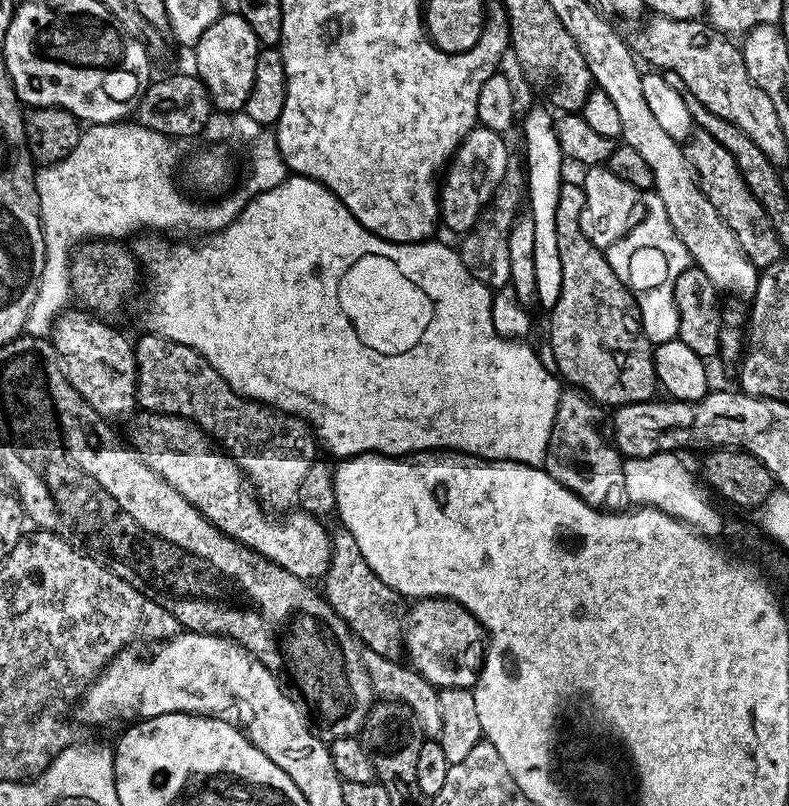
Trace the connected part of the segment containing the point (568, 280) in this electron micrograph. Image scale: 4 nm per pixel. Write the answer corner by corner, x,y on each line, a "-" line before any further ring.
565,182
560,185
560,197
558,198
558,210
556,211
556,229
558,230
558,258
562,258
562,294
558,294
558,302
550,310
552,325
548,328
547,339
550,341
550,344
558,344
558,342
568,342
568,340
570,340
570,342
576,342
576,340
580,340
580,338
584,336
586,340
596,340
596,342
598,342
598,340
600,340
600,342
604,342
604,340
616,340
616,344
618,344
620,332
630,332
630,334
642,338
644,337
644,330
640,327
640,317
636,310
636,299
632,296
631,290
621,282
618,278
618,274
614,274
614,270
610,266
608,257
601,248
594,246
594,242
590,242
590,238
586,238
586,234
582,234
580,219
582,218
582,210
585,206
586,194
579,183
574,182
574,184
571,184
571,182

